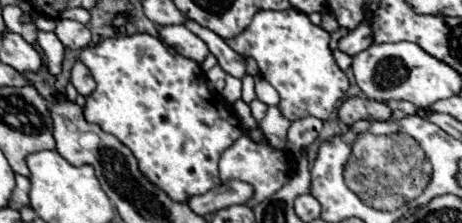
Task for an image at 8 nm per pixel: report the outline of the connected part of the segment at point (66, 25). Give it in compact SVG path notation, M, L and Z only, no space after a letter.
M60 19L54 31L62 43L70 49L78 49L78 47L86 47L92 41L92 35L88 28L74 20Z

